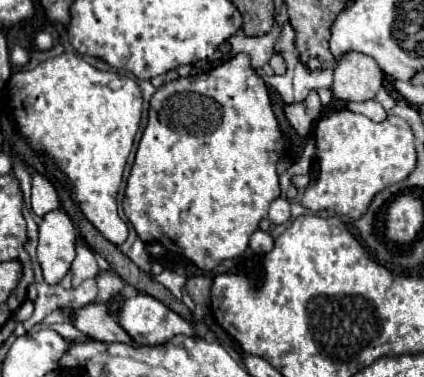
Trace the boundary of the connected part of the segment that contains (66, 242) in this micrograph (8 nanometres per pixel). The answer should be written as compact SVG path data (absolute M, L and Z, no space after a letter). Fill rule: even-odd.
M59 208L43 216L39 224L37 262L47 284L59 284L75 260L75 226Z

